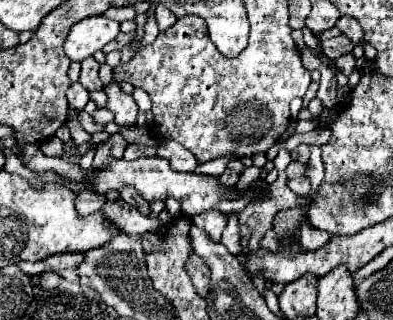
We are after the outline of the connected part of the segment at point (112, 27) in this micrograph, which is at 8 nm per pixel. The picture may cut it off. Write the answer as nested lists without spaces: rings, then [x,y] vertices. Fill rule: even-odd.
[[[91,16],[75,24],[65,40],[65,54],[81,62],[87,56],[93,56],[107,42],[111,42],[119,34],[119,24],[115,20],[107,20],[105,16]]]

